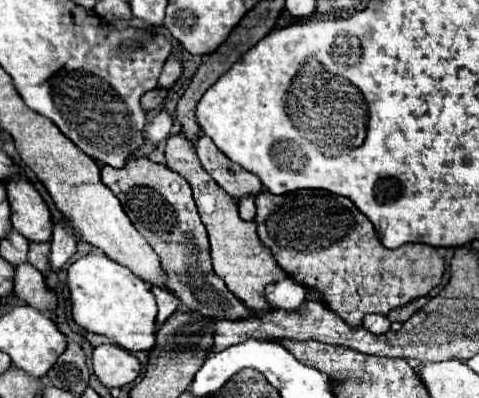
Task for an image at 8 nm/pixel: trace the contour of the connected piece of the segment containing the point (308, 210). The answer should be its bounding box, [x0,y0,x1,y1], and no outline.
[254,190,444,326]

